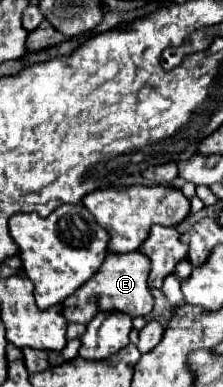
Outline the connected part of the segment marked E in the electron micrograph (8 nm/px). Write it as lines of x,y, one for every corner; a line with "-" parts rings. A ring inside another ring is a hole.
109,253
105,263
93,275
93,279
89,279
73,295
69,295
69,299
63,301
61,313
67,319
67,323
83,325
87,325
99,311
121,311
131,317
145,317
153,309
153,297
147,287
147,275
149,259
143,253

